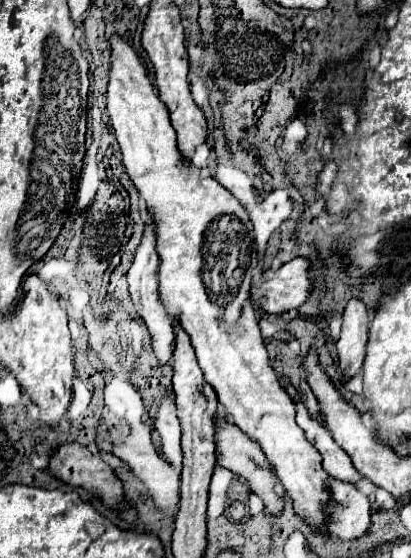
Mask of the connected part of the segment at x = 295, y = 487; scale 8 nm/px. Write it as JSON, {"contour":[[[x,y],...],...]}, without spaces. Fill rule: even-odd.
{"contour":[[[115,33],[109,39],[109,51],[107,111],[123,153],[125,171],[153,215],[151,221],[147,213],[145,231],[135,261],[127,273],[131,299],[137,315],[149,327],[153,351],[161,363],[173,365],[171,353],[175,331],[173,321],[167,321],[169,313],[169,317],[179,319],[189,333],[205,381],[215,389],[219,403],[227,407],[229,419],[237,425],[235,427],[227,421],[217,423],[217,427],[223,427],[217,429],[217,449],[221,453],[219,465],[245,477],[251,483],[253,493],[263,499],[267,513],[279,515],[283,503],[279,499],[281,489],[275,489],[277,483],[271,475],[273,465],[281,485],[293,499],[297,515],[309,525],[325,531],[321,503],[329,499],[329,477],[321,467],[321,453],[295,423],[295,405],[279,385],[279,377],[269,363],[249,297],[251,271],[257,265],[251,219],[231,191],[211,177],[201,179],[201,171],[179,155],[169,111],[157,97],[157,91],[131,43]],[[155,225],[159,253],[155,249]],[[159,293],[167,313],[163,313],[163,305],[159,305]],[[265,457],[271,465],[265,463]]]}

